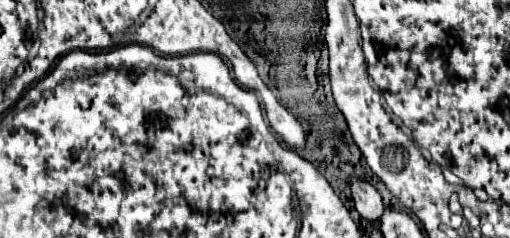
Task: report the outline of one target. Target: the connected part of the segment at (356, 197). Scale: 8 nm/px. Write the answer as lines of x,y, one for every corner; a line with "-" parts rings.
357,176
349,178
349,186
351,186
351,196
353,196
353,202
355,202
355,210
365,220
377,222
381,212
383,212
383,200
381,200
379,192
369,182
365,182
363,178
357,178

